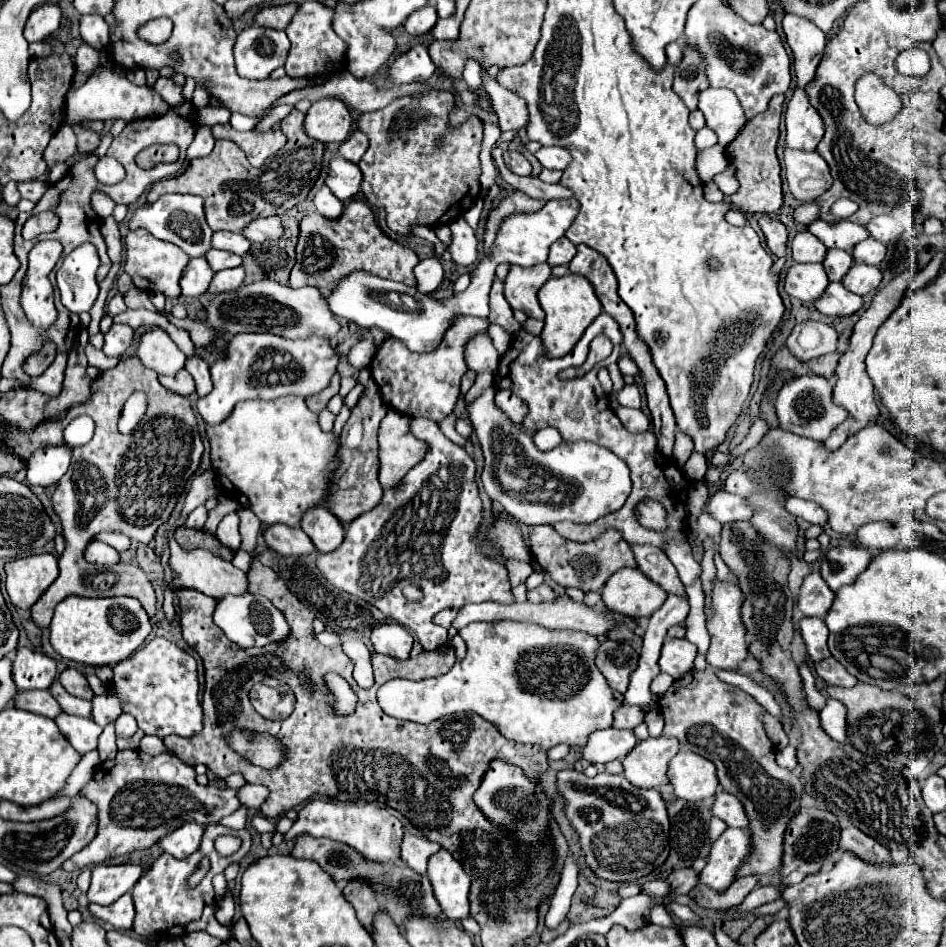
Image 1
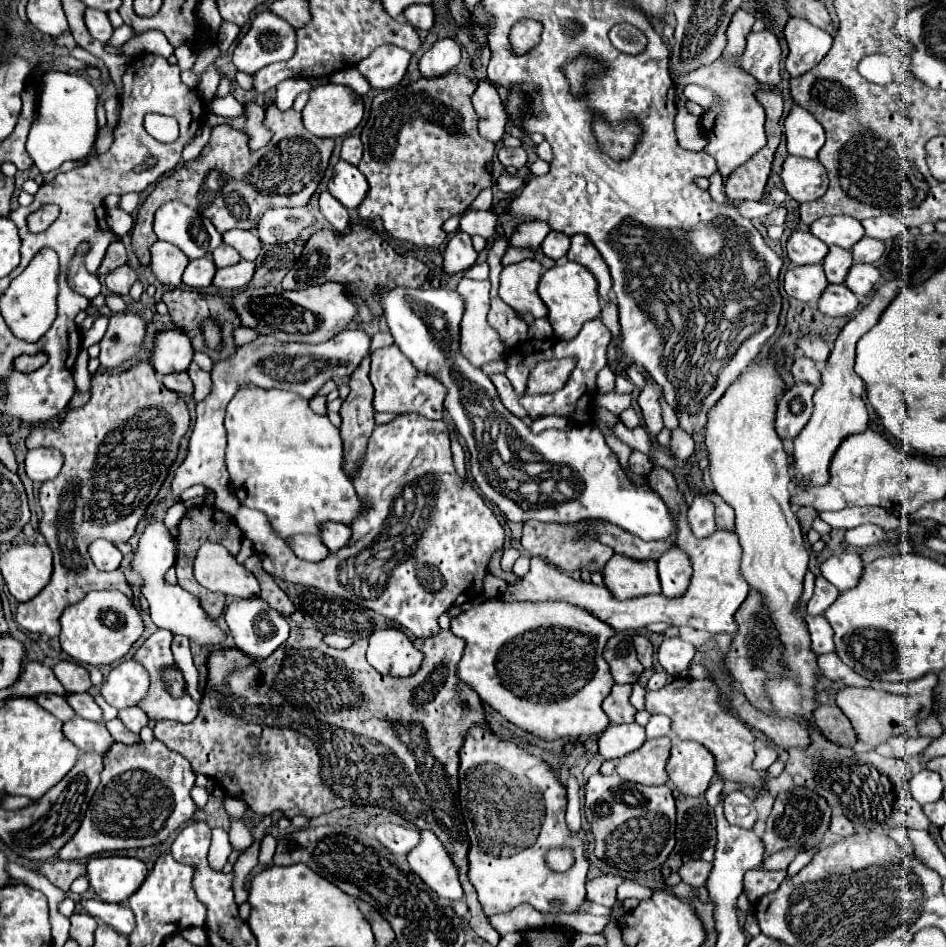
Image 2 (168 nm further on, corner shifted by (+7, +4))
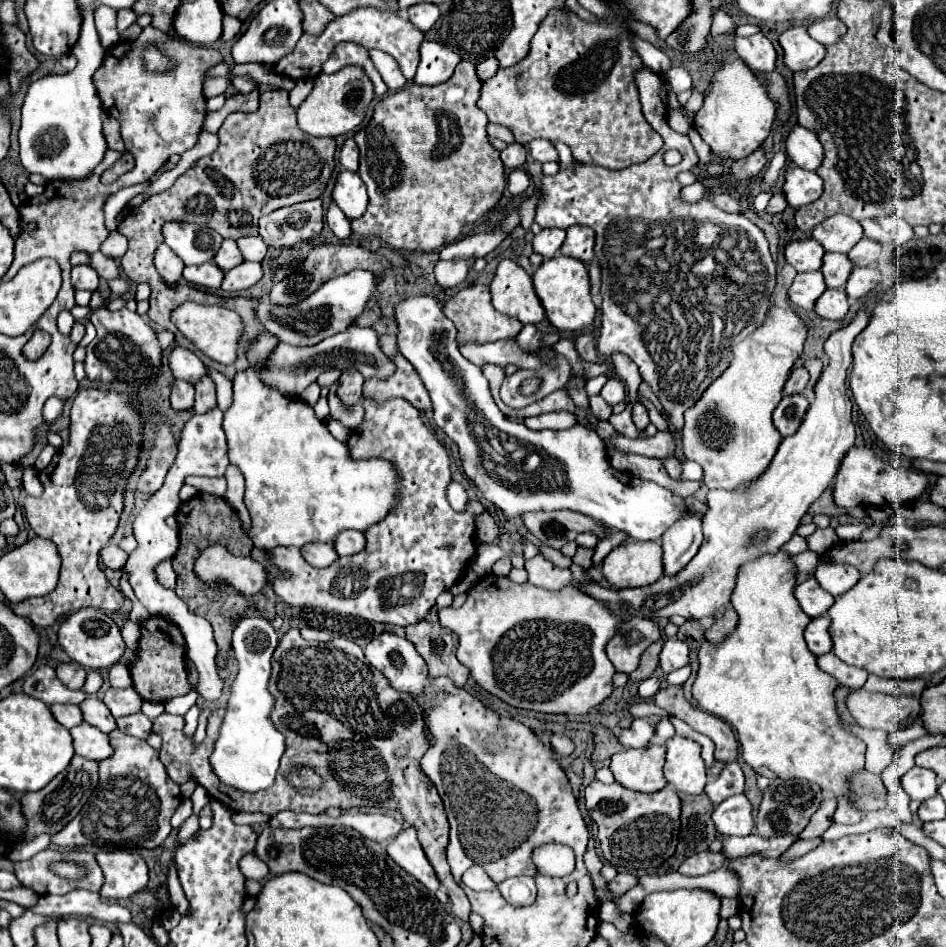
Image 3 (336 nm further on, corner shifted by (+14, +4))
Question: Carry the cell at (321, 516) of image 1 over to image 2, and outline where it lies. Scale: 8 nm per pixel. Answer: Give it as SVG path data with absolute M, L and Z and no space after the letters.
M325 523L321 527L321 539L323 543L331 549L331 551L337 551L341 547L345 547L351 539L351 527L349 525L339 525L339 523Z

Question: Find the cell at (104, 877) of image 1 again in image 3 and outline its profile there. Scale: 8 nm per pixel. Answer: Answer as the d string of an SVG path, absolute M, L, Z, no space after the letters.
M98 853L96 861L104 873L100 897L128 899L148 885L148 867L138 853Z

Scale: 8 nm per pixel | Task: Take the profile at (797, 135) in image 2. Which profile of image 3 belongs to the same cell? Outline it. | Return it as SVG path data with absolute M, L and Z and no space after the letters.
M802 125L792 127L792 131L786 139L786 153L794 165L804 167L808 171L816 171L816 167L820 165L820 161L824 157L822 145L820 145L816 133L808 131Z

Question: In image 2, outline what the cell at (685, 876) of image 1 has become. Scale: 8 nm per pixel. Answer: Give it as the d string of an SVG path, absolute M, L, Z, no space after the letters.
M687 861L681 869L679 869L679 875L683 877L683 881L687 885L693 885L693 887L703 887L705 881L707 881L707 875L711 873L711 863L709 861Z

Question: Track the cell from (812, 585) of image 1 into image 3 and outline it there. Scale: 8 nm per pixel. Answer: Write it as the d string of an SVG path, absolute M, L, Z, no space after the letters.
M814 577L796 585L794 595L800 601L800 607L808 617L824 615L830 609L830 605L834 603L834 597L830 593L826 593Z

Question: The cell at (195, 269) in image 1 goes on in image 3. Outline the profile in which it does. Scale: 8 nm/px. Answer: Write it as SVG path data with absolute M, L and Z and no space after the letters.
M212 261L210 263L202 263L202 265L184 267L184 281L192 283L192 285L206 287L206 289L220 289L222 277L224 277L224 273Z

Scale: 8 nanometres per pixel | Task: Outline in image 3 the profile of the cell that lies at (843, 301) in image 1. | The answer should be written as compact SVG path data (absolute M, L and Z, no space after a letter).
M826 289L816 301L814 311L824 319L844 319L848 313L848 297L840 289Z

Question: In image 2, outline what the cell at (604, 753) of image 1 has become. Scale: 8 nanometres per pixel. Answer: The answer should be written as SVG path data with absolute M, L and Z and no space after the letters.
M637 723L629 725L609 725L599 737L599 753L605 759L619 759L645 743L645 727Z

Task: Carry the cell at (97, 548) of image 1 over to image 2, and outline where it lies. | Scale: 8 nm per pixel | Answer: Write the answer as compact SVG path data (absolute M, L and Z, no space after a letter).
M107 539L93 541L91 547L89 547L89 553L91 553L93 563L99 569L103 569L103 571L115 571L115 569L119 569L121 559L123 559L121 551L111 541L107 541Z

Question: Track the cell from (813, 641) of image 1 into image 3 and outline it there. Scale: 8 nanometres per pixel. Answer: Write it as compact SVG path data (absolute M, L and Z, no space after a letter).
M820 615L816 619L812 619L808 623L808 627L804 629L804 639L808 649L818 657L824 655L832 649L832 641L828 635L828 625L830 625L830 617L828 615Z

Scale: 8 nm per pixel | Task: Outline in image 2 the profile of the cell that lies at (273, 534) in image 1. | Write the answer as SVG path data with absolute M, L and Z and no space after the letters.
M297 535L297 537L291 537L287 543L289 543L289 547L295 551L295 555L299 559L311 561L311 563L323 561L331 553L323 545L323 541L321 541L319 535Z

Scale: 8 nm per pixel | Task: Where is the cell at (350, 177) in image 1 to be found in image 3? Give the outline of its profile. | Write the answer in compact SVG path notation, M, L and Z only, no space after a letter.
M340 171L334 183L332 199L344 211L348 219L362 217L368 205L368 195L366 195L366 185L360 179L360 175L354 171Z

